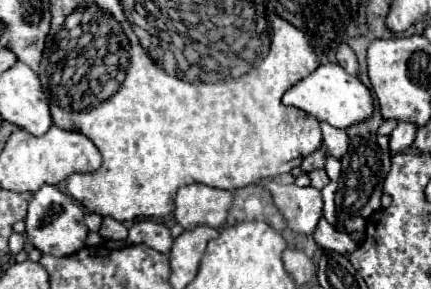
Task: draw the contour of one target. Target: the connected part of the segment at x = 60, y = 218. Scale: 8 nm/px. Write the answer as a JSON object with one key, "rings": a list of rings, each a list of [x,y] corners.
{"rings":[[[43,185],[29,203],[29,211],[25,217],[25,235],[29,243],[35,249],[39,249],[43,255],[67,257],[67,255],[77,253],[77,249],[85,247],[85,237],[89,229],[83,217],[85,217],[85,211],[73,197],[69,197],[67,193],[61,193],[53,185]]]}

